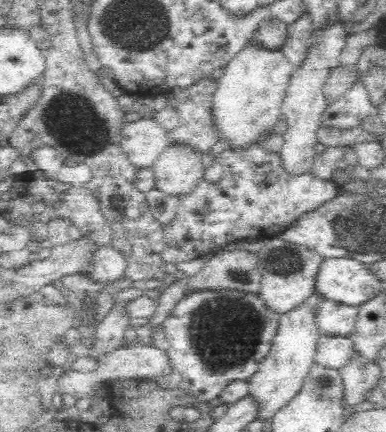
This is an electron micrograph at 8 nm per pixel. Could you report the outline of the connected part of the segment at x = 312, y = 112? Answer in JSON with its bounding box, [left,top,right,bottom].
[278,26,348,178]

